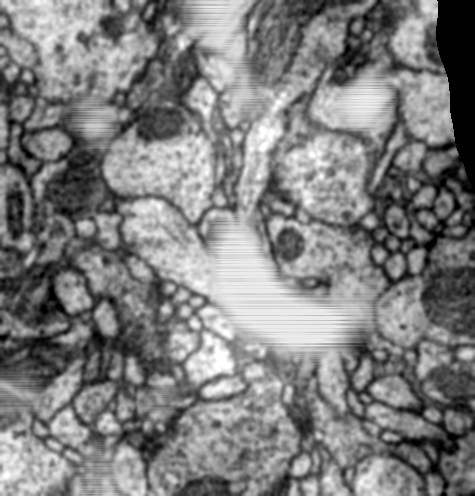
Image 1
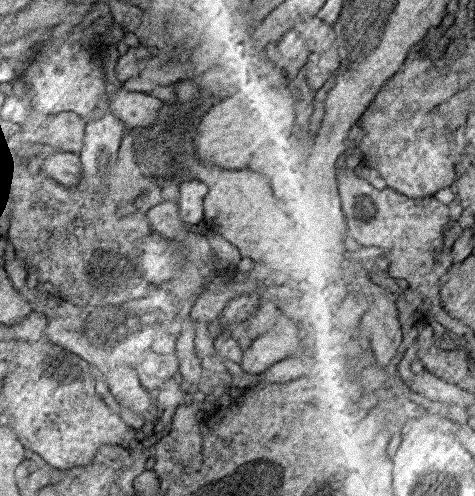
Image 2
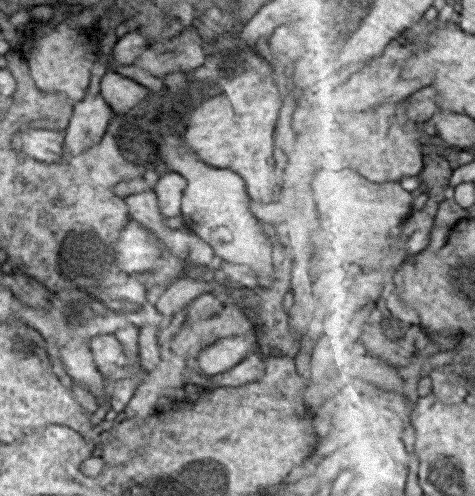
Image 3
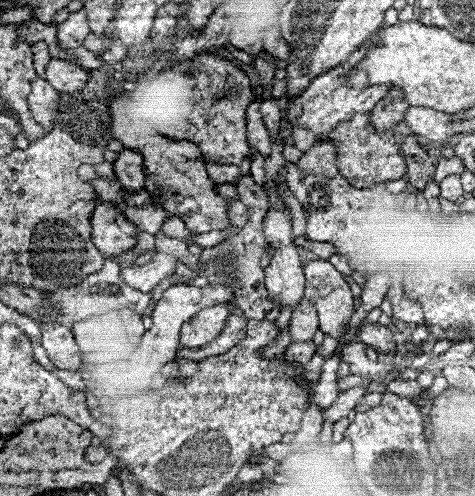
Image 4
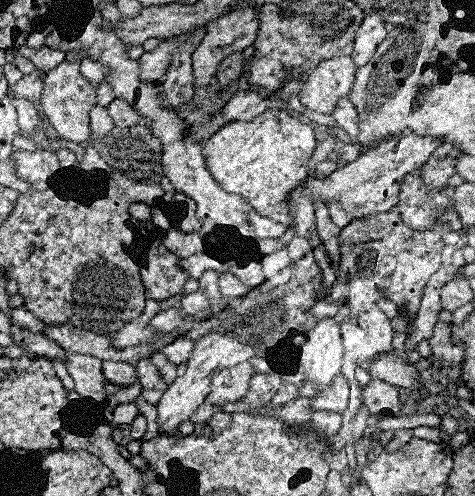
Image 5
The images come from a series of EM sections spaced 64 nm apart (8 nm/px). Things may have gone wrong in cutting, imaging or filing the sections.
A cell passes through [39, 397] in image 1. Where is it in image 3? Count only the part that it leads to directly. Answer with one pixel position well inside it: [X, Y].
[73, 316]

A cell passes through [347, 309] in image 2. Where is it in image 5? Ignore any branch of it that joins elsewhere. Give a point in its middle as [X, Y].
[338, 399]

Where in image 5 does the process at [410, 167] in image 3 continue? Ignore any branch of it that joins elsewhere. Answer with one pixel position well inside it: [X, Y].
[418, 206]

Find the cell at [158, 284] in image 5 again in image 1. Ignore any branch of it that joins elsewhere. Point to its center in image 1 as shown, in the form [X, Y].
[69, 286]

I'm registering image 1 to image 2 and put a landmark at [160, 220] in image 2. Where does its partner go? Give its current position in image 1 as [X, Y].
[78, 252]

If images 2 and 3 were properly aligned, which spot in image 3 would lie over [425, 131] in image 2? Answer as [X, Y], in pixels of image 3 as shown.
[397, 118]

